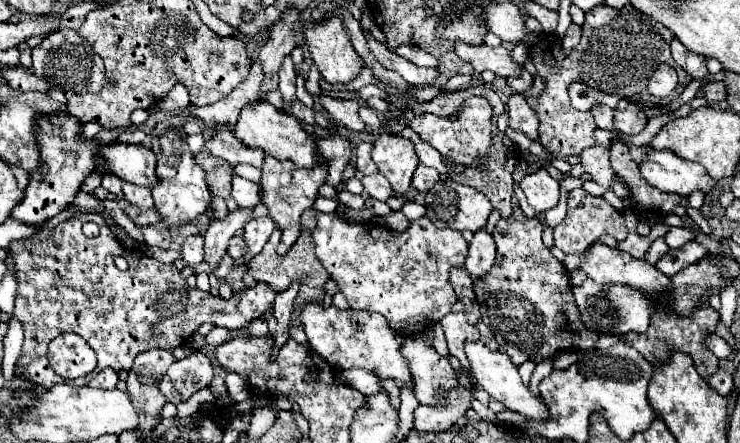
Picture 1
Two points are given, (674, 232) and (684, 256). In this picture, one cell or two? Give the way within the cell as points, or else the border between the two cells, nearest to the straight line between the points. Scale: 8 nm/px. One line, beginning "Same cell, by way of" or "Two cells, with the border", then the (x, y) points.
Two cells, with the border (669, 248), (680, 248), (680, 246), (683, 246), (684, 244), (691, 242), (695, 238)

